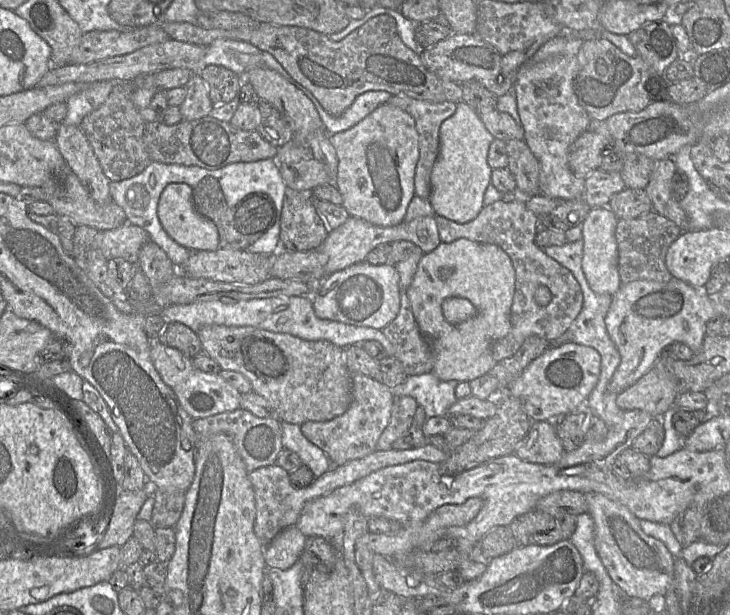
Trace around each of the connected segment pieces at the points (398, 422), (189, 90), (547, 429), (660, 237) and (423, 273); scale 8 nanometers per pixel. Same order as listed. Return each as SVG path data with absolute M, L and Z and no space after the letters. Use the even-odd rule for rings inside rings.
M394 397L389 423L379 437L376 450L383 451L392 448L393 442L411 427L417 407L418 404L413 397Z
M194 74L185 84L186 96L179 106L182 121L192 121L210 115L213 103L208 86L199 74Z
M532 421L527 435L513 453L530 463L557 463L565 450L557 435L555 421Z
M650 211L637 218L619 219L615 231L618 247L618 271L621 284L635 280L666 283L672 279L665 264L670 245L683 231L668 218Z
M459 238L450 243L441 242L433 251L424 253L424 255L422 256L421 260L418 263L417 270L414 274L412 282L410 283L407 289L407 297L410 301L412 312L413 312L415 321L419 327L419 330L421 334L429 341L429 343L431 344L432 350L434 352L435 363L434 363L431 373L443 381L457 380L459 382L460 381L469 382L479 376L482 376L488 373L497 362L493 358L493 355L492 355L492 345L497 340L505 337L510 330L510 315L511 315L511 307L513 303L514 291L515 291L515 269L513 266L513 263L510 257L508 256L508 254L498 245L475 242L466 238ZM448 297L467 298L475 306L477 310L476 315L462 323L459 323L456 325L450 324L444 318L442 306L441 306L442 302Z

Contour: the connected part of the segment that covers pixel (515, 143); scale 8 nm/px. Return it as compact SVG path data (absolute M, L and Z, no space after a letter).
M507 140L508 169L513 174L517 188L534 196L540 193L540 164L525 140Z

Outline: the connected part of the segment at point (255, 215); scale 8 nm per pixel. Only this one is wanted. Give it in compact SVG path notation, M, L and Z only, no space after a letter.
M222 193L216 202L210 202L208 219L212 217L219 224L219 248L245 250L273 225L275 213L268 201L252 196L234 206L226 203Z

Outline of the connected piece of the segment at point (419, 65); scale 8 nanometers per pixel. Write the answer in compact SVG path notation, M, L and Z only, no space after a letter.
M388 15L370 19L337 42L314 30L268 23L259 23L255 28L246 29L204 29L188 22L164 22L162 28L169 38L177 41L206 47L216 39L232 39L248 42L270 53L334 117L341 116L359 95L368 91L386 91L392 96L408 96L433 103L462 102L461 84L440 78L429 71L421 53L414 52L404 44L396 21Z

